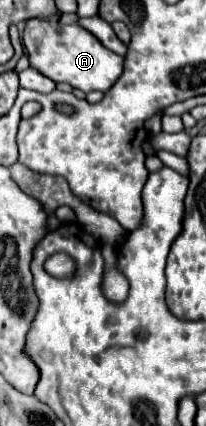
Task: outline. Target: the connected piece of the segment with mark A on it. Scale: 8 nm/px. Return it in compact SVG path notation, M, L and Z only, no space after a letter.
M29 20L23 32L23 46L27 48L31 68L43 72L43 76L51 78L53 82L67 82L85 94L91 90L107 92L123 74L123 56L107 50L93 34L77 24L67 26L65 34L65 28L61 28L55 20Z

